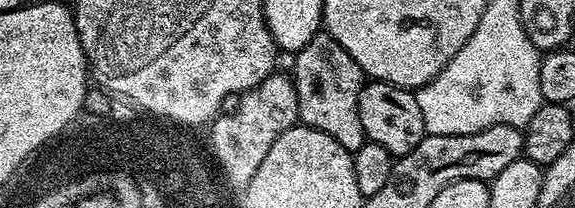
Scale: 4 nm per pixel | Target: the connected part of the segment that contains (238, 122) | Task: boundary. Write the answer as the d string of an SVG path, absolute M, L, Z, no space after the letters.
M274 73L245 92L236 103L237 111L230 115L218 114L212 120L213 132L209 135L208 146L216 166L221 166L220 174L225 174L237 189L244 189L251 177L255 177L255 169L259 169L263 157L267 157L267 149L271 149L279 136L298 122L295 85L288 74Z

